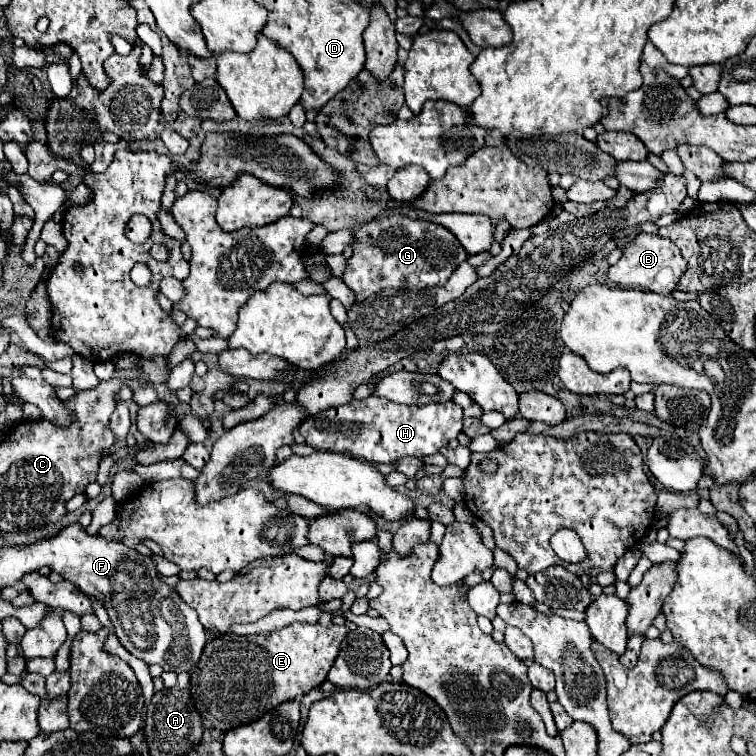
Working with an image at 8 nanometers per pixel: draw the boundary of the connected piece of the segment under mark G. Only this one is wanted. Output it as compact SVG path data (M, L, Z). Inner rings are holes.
M405 215L379 217L355 231L353 257L347 261L343 281L355 291L357 301L385 287L435 287L445 285L453 269L469 255L457 237L443 225Z

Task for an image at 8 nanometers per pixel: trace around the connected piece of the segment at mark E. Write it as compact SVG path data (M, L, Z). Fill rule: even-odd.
M293 623L281 631L263 635L219 635L205 645L191 675L191 695L197 711L203 713L213 729L227 731L257 721L285 701L301 699L327 679L347 631L345 625L325 629L321 625Z

